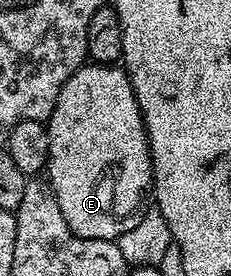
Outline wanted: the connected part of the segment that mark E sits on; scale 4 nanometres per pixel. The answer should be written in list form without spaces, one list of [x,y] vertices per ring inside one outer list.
[[[84,64],[76,73],[68,76],[64,88],[60,88],[60,96],[56,96],[56,104],[52,108],[52,112],[46,122],[46,131],[48,132],[48,160],[46,161],[44,174],[51,188],[54,189],[56,204],[60,204],[60,212],[64,216],[64,220],[72,233],[81,238],[95,238],[96,240],[113,242],[117,240],[122,233],[128,232],[130,228],[134,228],[136,224],[140,223],[141,217],[144,216],[147,210],[148,199],[152,194],[154,173],[152,172],[150,145],[148,144],[148,136],[146,135],[146,125],[140,112],[140,104],[134,95],[130,77],[126,75],[126,71],[121,65]]]

